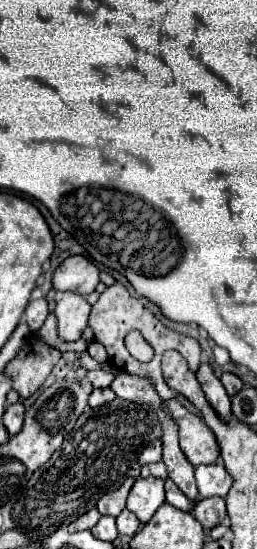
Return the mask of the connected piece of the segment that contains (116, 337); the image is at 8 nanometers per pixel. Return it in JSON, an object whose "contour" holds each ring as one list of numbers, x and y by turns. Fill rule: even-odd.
{"contour":[[115,282,113,286,109,286,101,296,99,300,95,302,93,310,91,310,91,316,89,316,89,328,93,330,93,336,97,342,101,342,105,348,107,348,107,354,109,354,109,362,115,364,115,368,119,370,125,370,125,372,131,372,131,374,139,374,139,376,149,376,153,378,153,384,159,392,159,380,163,380,163,372,161,372,161,354,169,348,181,352,185,356,185,360,189,362,189,368,193,372,197,372,199,364,201,364,201,348,199,348,199,342,195,338,187,338,185,334,179,334,171,328,167,328,147,306,141,304,141,300,133,298,129,294,129,290,125,288,125,284,121,282],[129,330,141,330,141,334,145,336,145,340,155,348,155,358,147,364,135,360,133,356,129,356,125,344,123,344,123,338]]}

